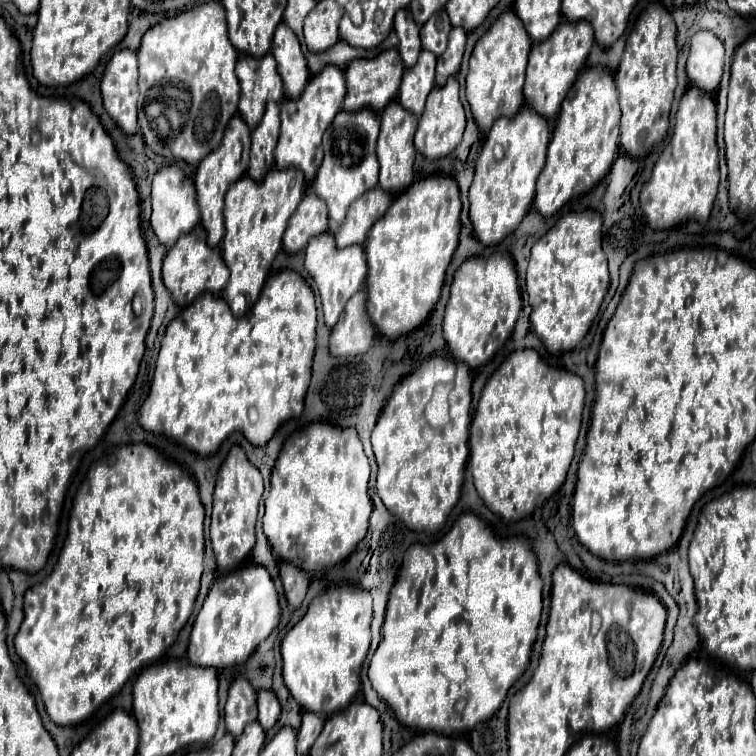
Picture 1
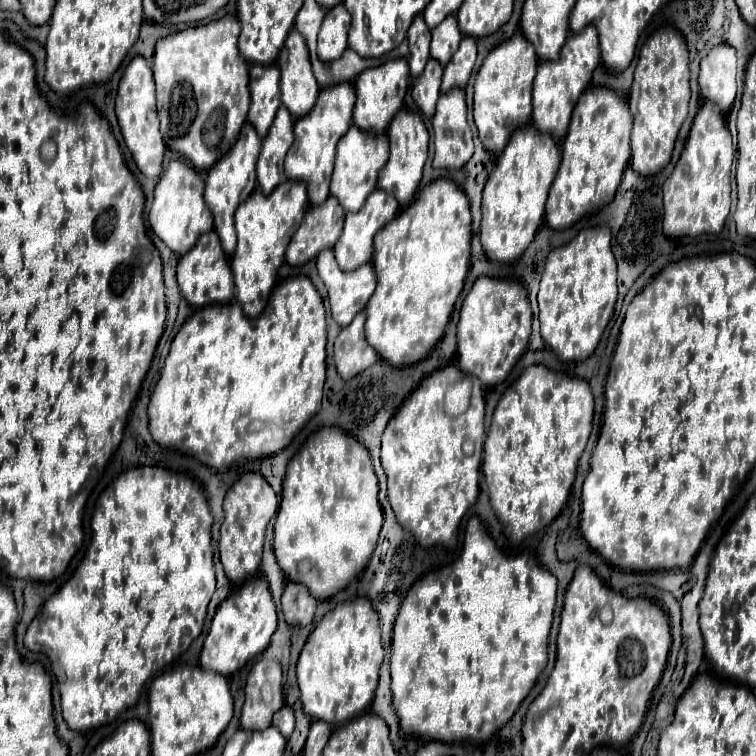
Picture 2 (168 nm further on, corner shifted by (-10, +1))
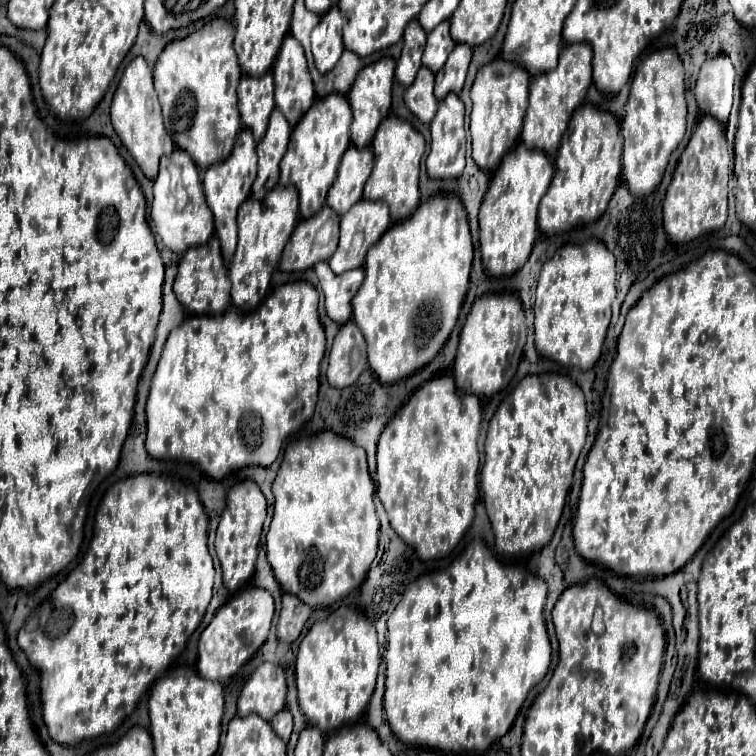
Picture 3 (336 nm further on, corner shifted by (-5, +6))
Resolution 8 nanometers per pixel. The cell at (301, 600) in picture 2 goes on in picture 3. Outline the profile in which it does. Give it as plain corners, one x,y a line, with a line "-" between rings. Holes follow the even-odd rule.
285,593
283,609
281,609
279,623
277,623
277,639
281,643
293,643
301,635
307,619
311,617
311,611
313,609
305,605
303,601
299,601
295,595

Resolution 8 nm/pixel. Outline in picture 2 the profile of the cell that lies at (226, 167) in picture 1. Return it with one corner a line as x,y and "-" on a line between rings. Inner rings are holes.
244,122
240,128
240,136
236,138
236,144
230,148
226,156
222,156
206,176
206,192
204,192
204,202
208,204
212,216
214,216
214,228
220,236
220,244
226,252
226,256
232,256
236,248
236,230
234,230
234,212
238,204
242,204
256,188
256,162
260,156
262,142
252,128
252,124

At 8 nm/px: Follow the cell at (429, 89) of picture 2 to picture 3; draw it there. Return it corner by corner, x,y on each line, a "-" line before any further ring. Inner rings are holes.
421,67
413,85
405,89
405,105
425,125
429,125
431,119
435,117
439,103
433,95
433,79
435,75
427,67

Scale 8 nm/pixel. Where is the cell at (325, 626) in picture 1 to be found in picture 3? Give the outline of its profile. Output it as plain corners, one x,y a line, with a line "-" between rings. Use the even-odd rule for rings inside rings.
339,607
325,621
311,627
299,647
297,655
297,691
299,707
309,725
319,727
323,733
337,731
339,727
357,721
373,695
381,649
377,631
371,621
349,607

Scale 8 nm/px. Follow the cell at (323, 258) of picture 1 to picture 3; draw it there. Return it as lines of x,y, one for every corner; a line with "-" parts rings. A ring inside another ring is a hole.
317,263
315,273
319,277
319,285
325,295
325,311
329,319
341,325
347,323
353,313
351,299
363,283
363,269
351,269
347,273
335,275
329,269
329,263

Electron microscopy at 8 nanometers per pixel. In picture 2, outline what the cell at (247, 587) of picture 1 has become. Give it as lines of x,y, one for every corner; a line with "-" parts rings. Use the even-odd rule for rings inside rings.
262,576
248,578
238,590
234,590
224,602
220,602
200,652
200,666
220,672
224,676
236,672
250,658
262,654
268,648
276,624
276,606
268,582

